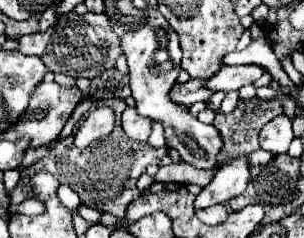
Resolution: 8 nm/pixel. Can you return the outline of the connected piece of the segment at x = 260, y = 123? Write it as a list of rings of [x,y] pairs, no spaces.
[[[251,98],[251,100],[239,100],[237,108],[231,112],[231,114],[219,114],[215,116],[215,122],[213,126],[221,132],[221,138],[223,138],[223,150],[219,154],[219,164],[221,160],[227,160],[227,156],[243,156],[243,154],[251,154],[257,150],[257,138],[259,138],[259,132],[261,128],[271,120],[275,118],[275,114],[281,114],[281,106],[277,104],[277,100],[259,100],[259,98]]]

